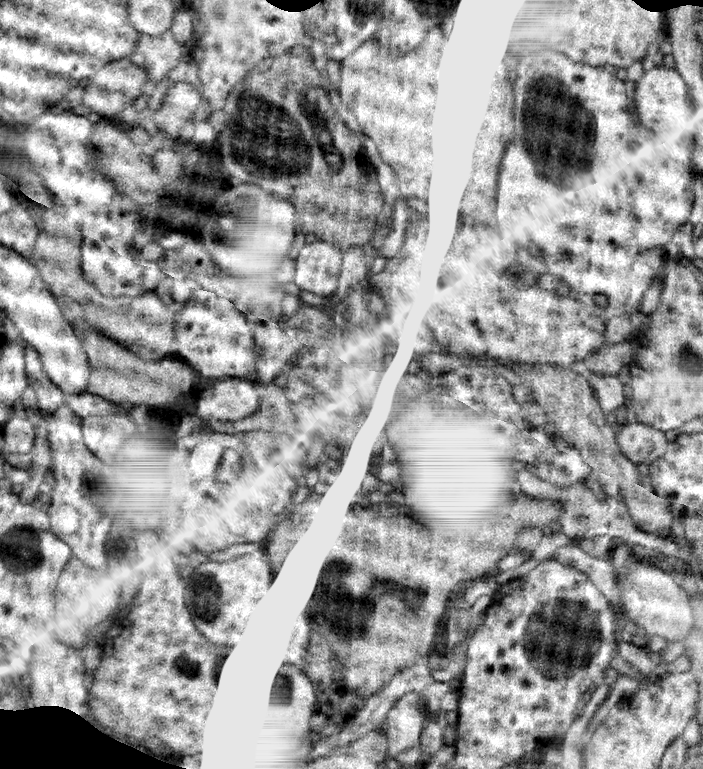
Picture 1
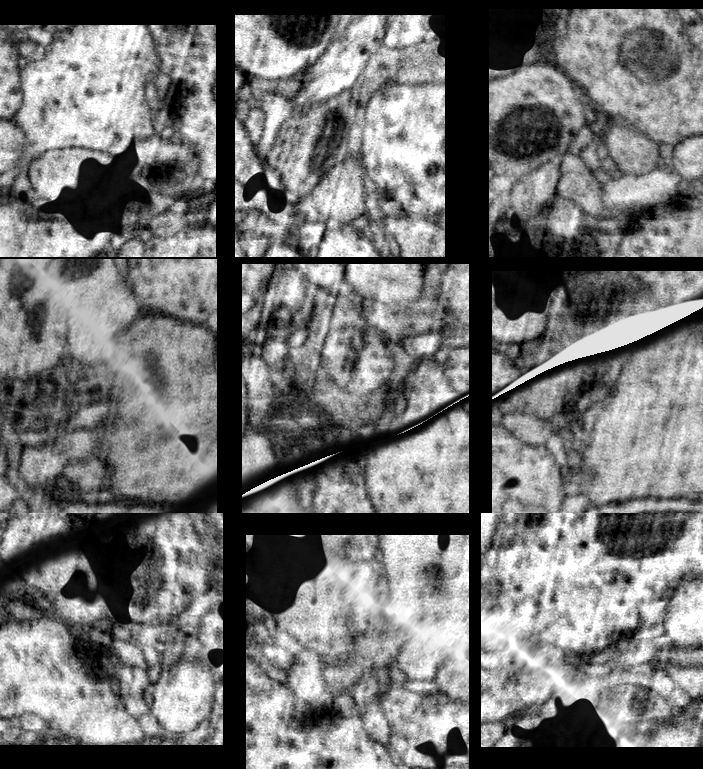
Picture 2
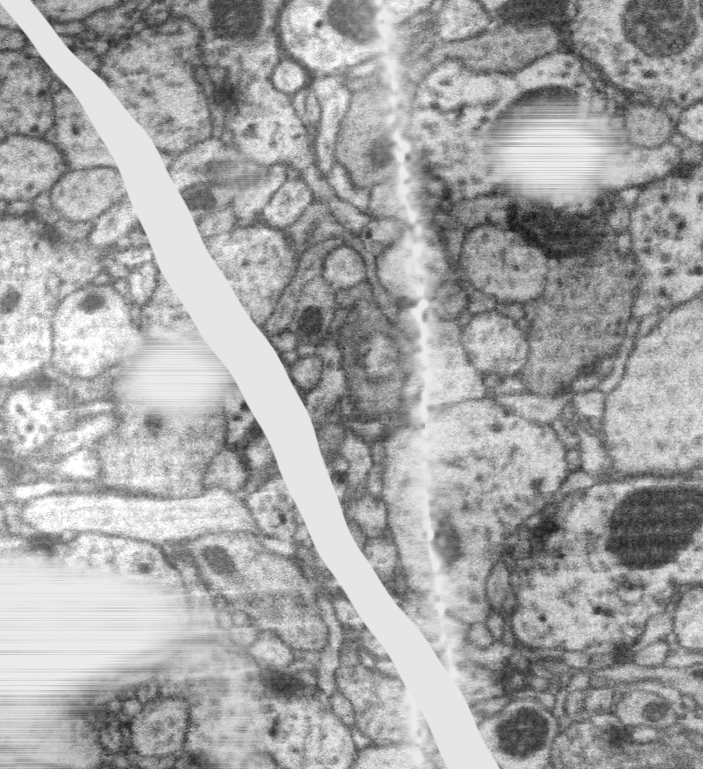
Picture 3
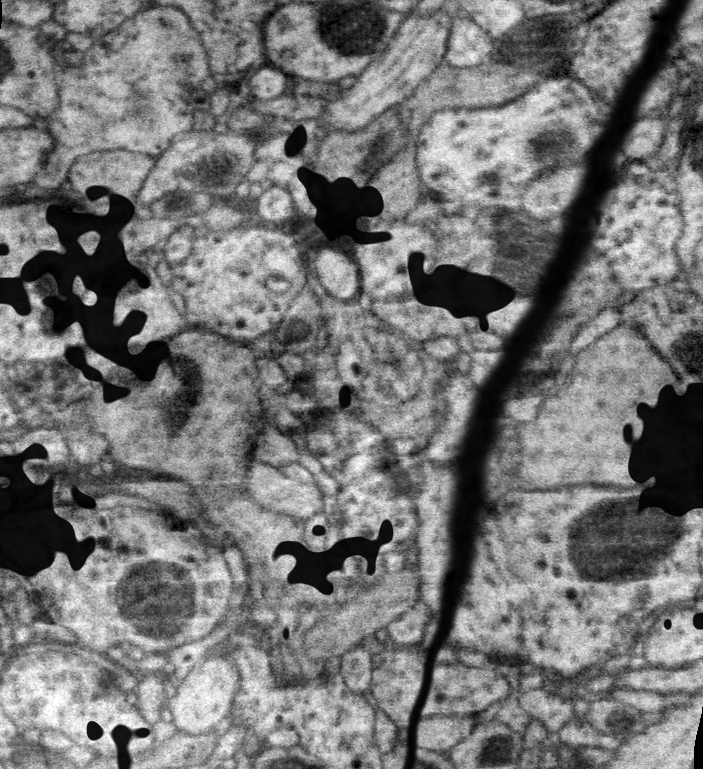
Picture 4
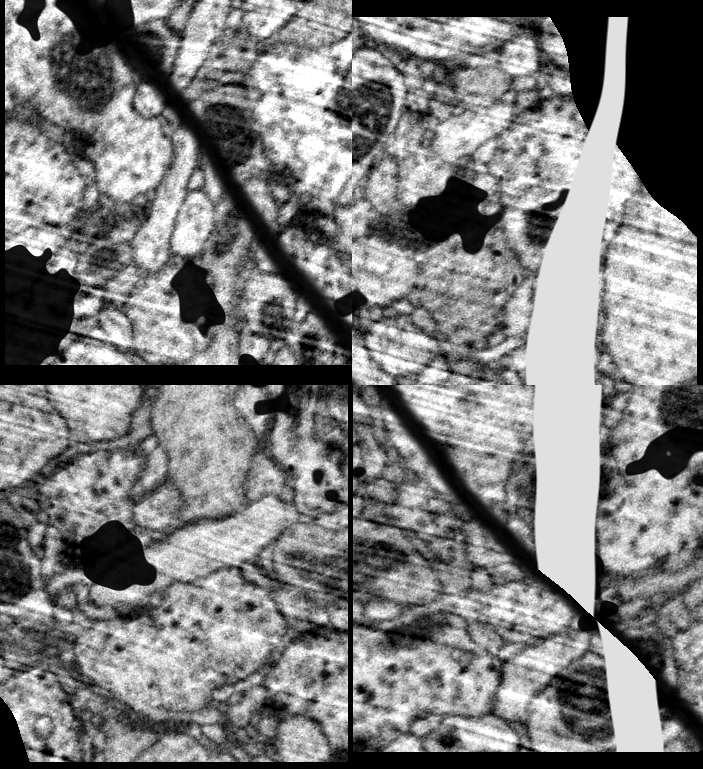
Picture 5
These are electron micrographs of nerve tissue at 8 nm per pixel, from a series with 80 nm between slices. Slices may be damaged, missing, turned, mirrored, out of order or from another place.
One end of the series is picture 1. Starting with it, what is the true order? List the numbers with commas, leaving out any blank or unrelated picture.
1, 4, 2, 3, 5

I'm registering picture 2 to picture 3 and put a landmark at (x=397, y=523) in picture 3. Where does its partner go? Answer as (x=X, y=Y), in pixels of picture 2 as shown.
(x=384, y=540)

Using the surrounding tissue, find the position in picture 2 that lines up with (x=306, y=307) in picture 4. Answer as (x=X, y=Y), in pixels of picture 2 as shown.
(x=286, y=293)

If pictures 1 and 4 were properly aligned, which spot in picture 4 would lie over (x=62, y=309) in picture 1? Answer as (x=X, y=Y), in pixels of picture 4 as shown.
(x=398, y=106)

